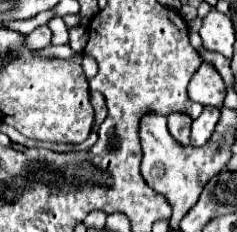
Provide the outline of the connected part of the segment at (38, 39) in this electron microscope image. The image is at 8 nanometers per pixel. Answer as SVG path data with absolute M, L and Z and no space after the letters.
M38 27L26 37L26 45L30 49L44 49L52 43L52 31L50 27Z

